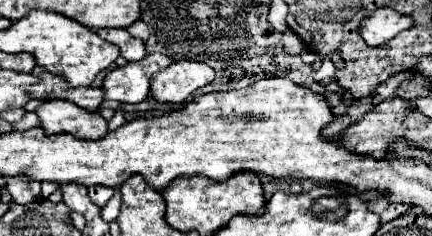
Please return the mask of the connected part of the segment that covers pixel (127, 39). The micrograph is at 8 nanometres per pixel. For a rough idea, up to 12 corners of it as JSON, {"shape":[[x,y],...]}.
{"shape":[[99,29],[99,37],[115,43],[121,57],[139,61],[145,57],[145,43],[125,29]]}

